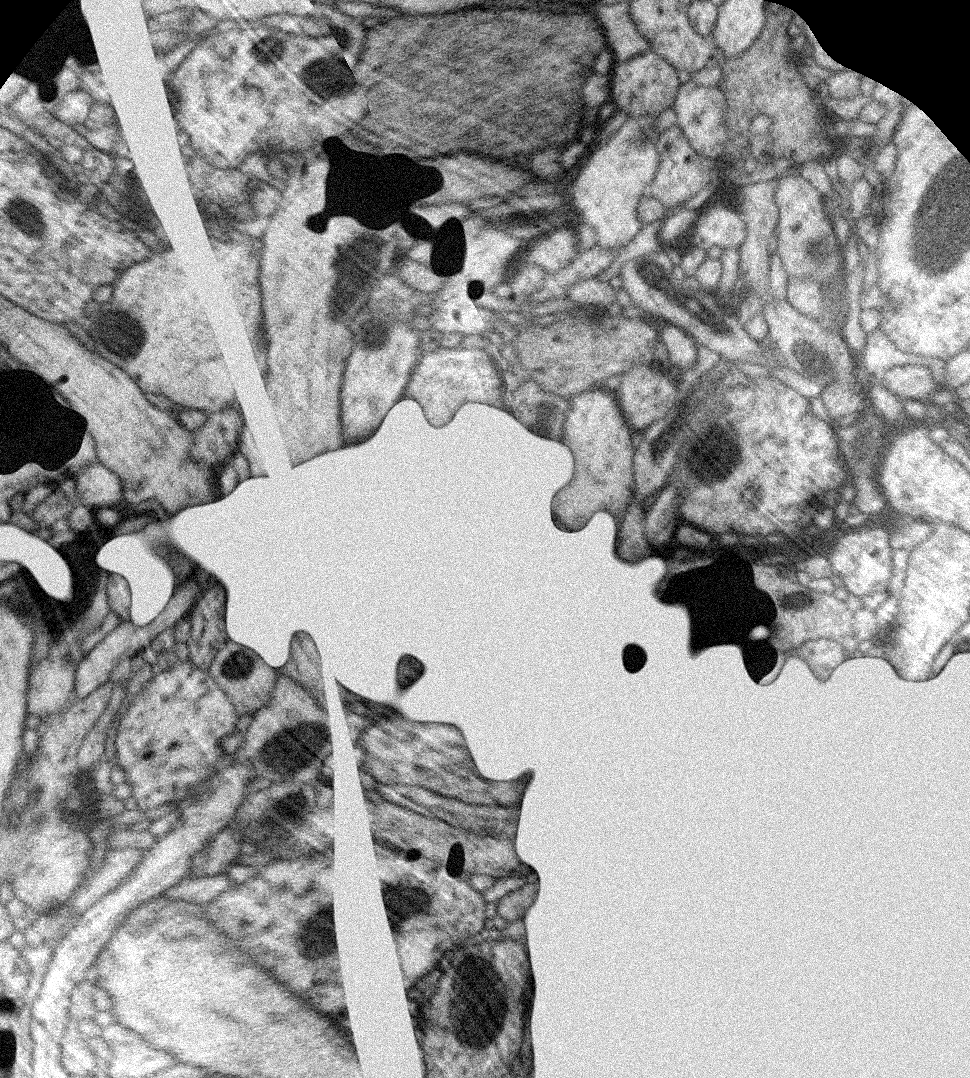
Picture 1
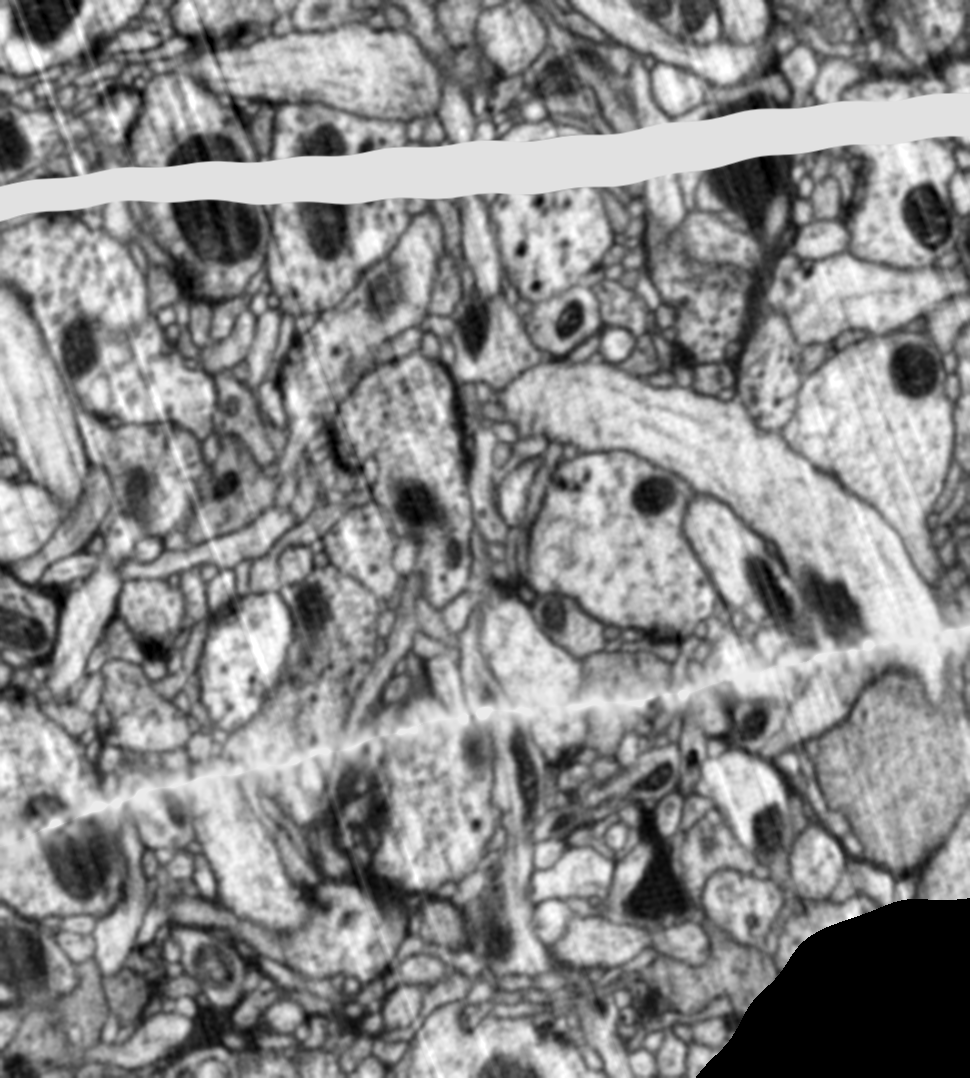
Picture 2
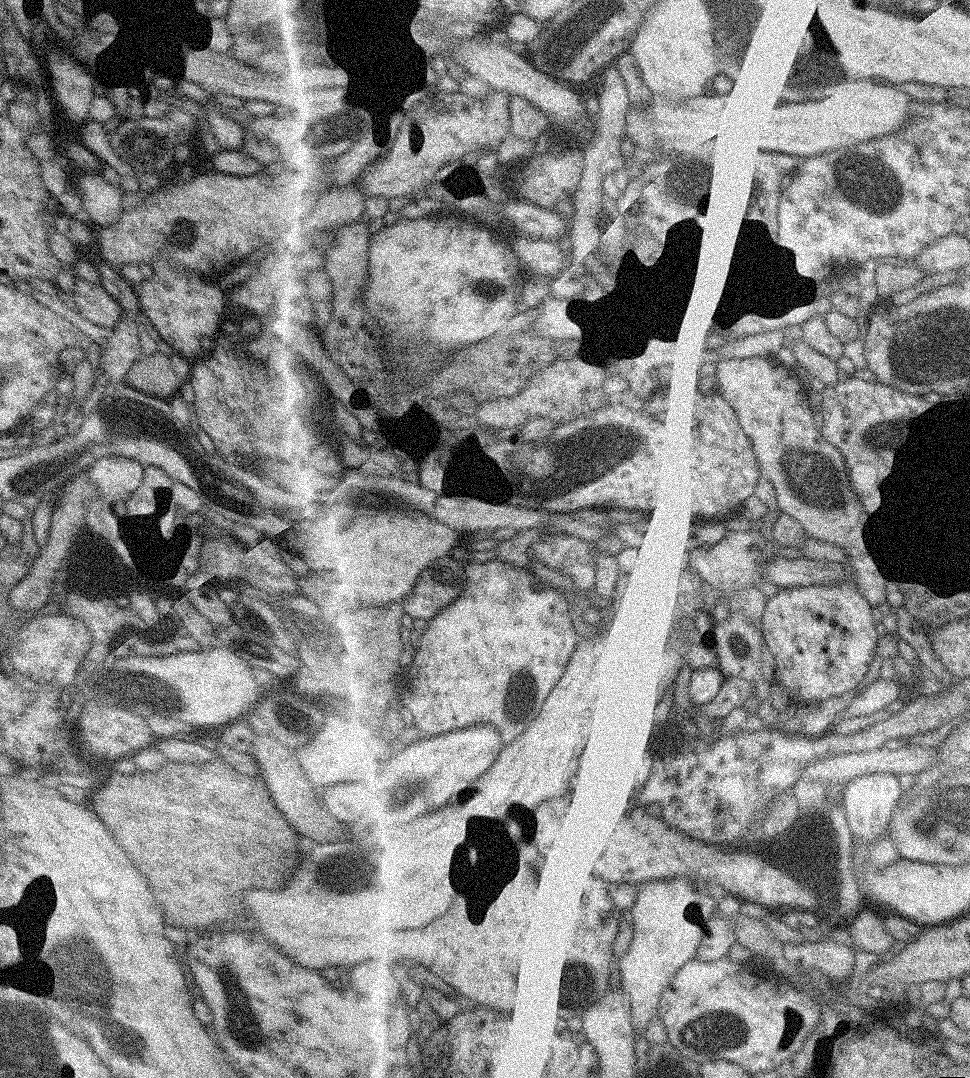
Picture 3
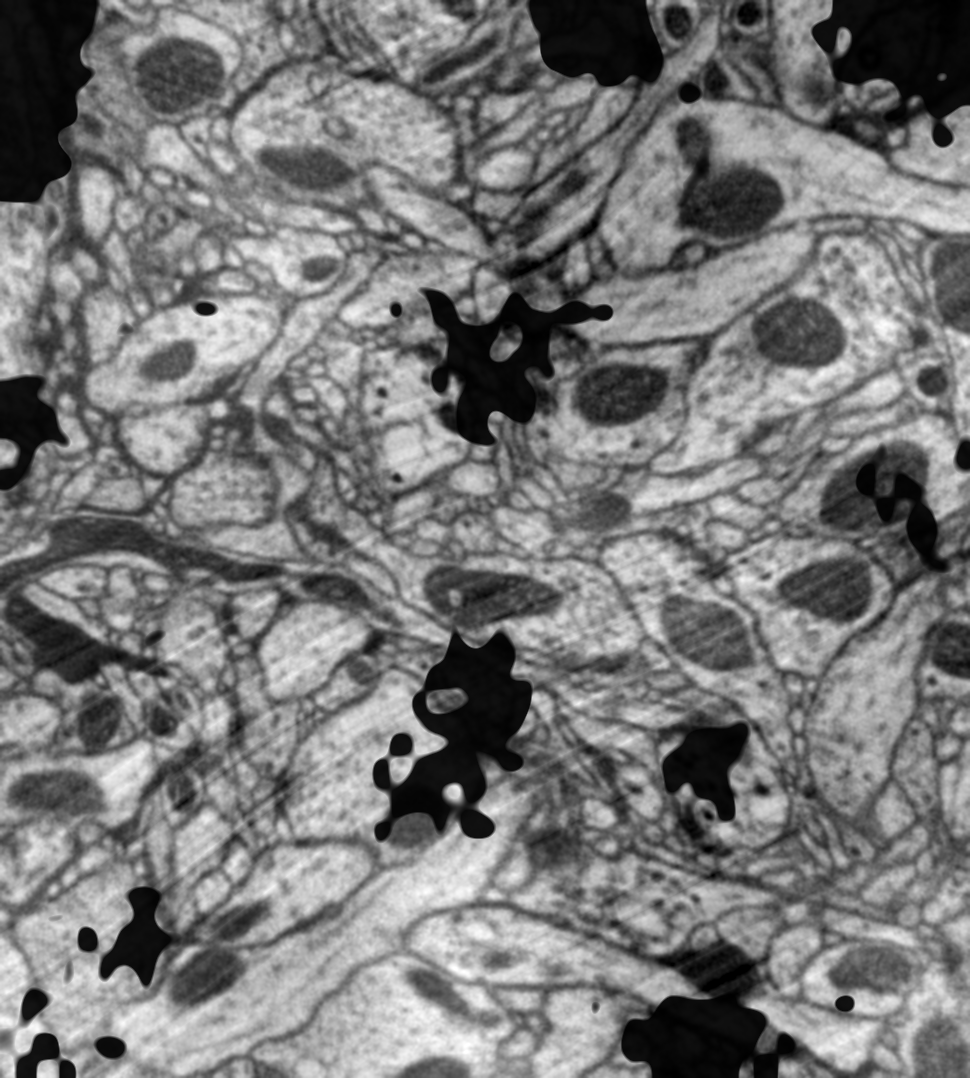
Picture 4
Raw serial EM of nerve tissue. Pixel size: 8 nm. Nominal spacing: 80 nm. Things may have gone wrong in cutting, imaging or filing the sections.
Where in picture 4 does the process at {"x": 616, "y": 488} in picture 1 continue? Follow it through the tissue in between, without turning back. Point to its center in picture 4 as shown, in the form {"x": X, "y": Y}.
{"x": 303, "y": 650}

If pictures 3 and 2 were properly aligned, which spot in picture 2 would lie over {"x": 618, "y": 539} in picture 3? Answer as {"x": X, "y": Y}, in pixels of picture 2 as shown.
{"x": 494, "y": 447}

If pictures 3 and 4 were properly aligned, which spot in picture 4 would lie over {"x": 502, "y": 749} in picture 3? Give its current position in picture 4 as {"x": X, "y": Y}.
{"x": 387, "y": 861}

